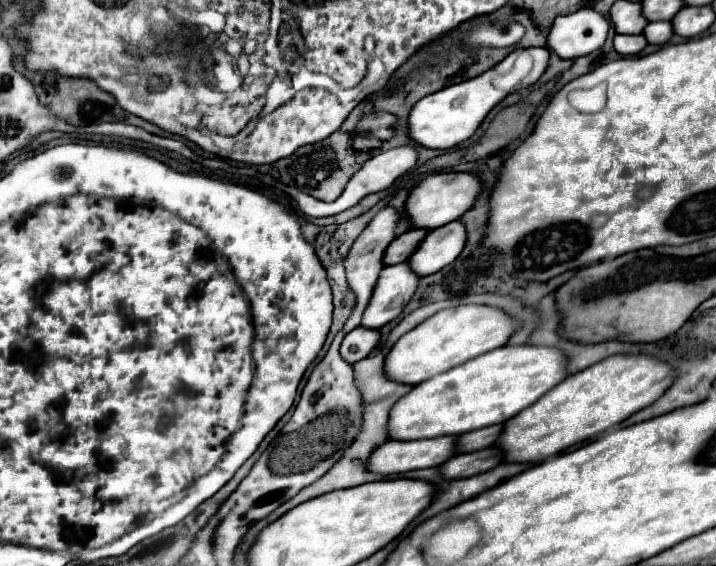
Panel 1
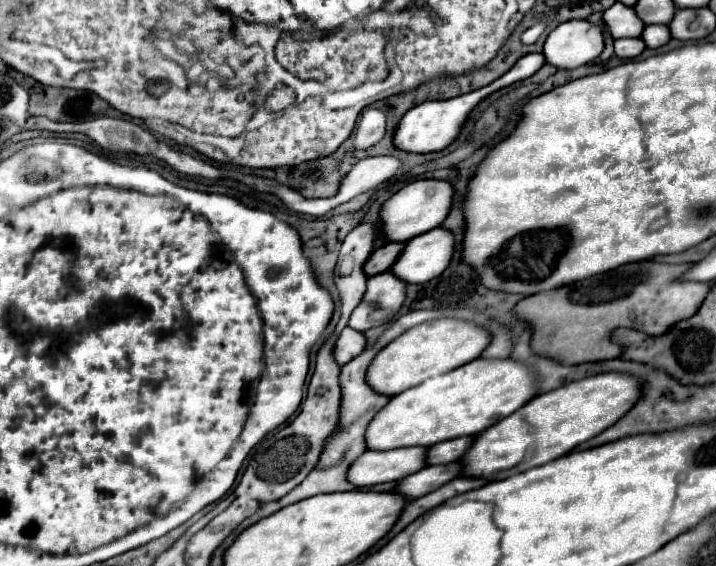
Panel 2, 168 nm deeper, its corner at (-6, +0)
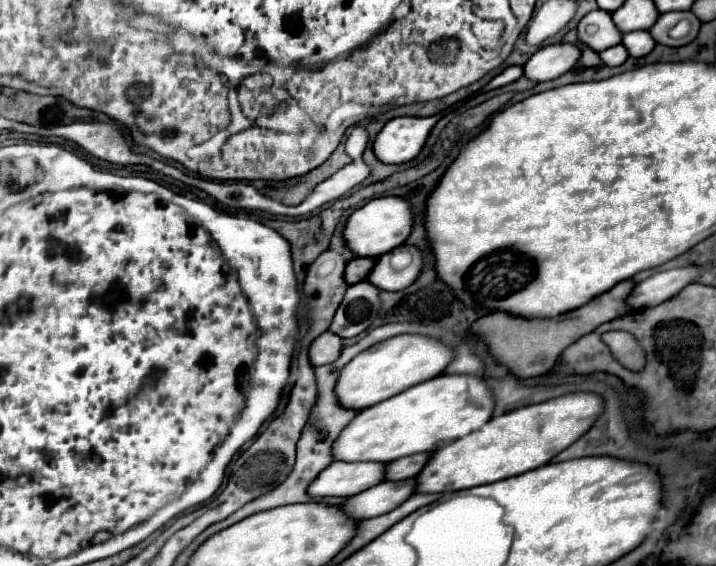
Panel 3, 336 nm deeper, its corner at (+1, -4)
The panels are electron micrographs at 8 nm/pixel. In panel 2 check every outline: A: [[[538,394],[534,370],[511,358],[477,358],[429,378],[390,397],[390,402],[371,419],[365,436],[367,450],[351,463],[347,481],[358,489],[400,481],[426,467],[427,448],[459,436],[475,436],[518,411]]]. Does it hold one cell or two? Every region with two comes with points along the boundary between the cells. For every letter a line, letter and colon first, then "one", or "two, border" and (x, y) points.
A: two, border (426, 448), (417, 445), (383, 450), (367, 450)

